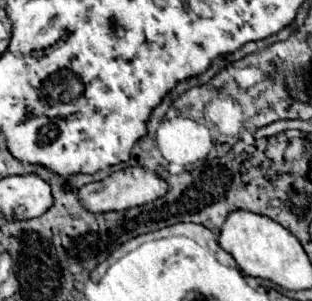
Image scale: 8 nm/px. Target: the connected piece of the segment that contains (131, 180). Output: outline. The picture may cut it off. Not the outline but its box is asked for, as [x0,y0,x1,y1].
[78,166,168,214]

